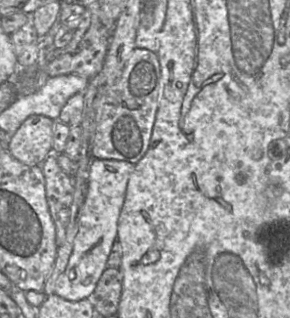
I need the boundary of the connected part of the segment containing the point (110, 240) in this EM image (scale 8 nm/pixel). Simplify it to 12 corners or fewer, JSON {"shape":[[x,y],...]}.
{"shape":[[93,158],[79,230],[54,294],[88,299],[135,165]]}

